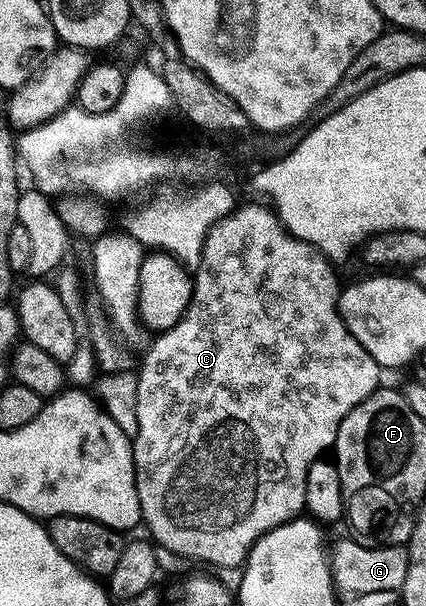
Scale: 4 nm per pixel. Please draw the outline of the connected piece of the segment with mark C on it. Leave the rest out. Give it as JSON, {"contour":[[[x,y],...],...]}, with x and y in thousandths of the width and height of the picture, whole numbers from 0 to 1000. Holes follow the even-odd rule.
{"contour":[[[622,333],[577,335],[552,340],[535,358],[507,365],[479,398],[474,422],[451,454],[455,482],[446,485],[446,502],[413,536],[392,546],[364,551],[362,568],[333,586],[322,607],[326,642],[319,662],[319,691],[326,713],[310,726],[315,739],[315,792],[329,820],[333,863],[362,884],[359,894],[392,903],[401,917],[430,916],[437,922],[467,922],[474,929],[495,929],[502,936],[566,937],[577,926],[587,903],[620,880],[692,855],[716,838],[714,800],[723,774],[742,759],[758,756],[782,739],[798,695],[845,662],[854,662],[873,647],[890,644],[887,597],[826,556],[808,536],[793,513],[798,465],[786,436],[765,419],[744,414],[728,401],[704,398],[674,381],[653,356]],[[408,804],[439,810],[439,817],[418,817]],[[559,815],[570,817],[568,843],[559,843]]]}

